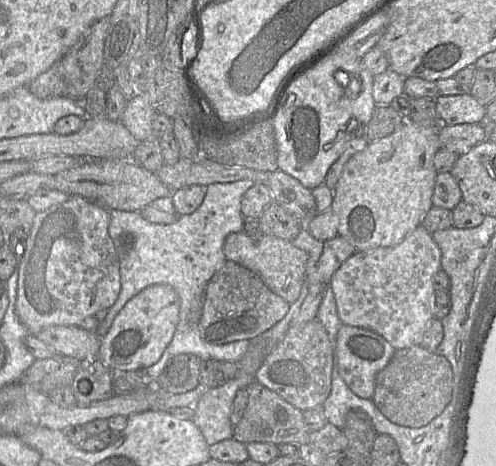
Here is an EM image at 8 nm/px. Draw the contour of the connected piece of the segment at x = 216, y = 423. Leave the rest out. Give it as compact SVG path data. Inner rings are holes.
M239 376L222 386L208 388L195 405L192 421L199 428L209 446L233 438L234 426L230 414L236 393L255 381L253 376Z

